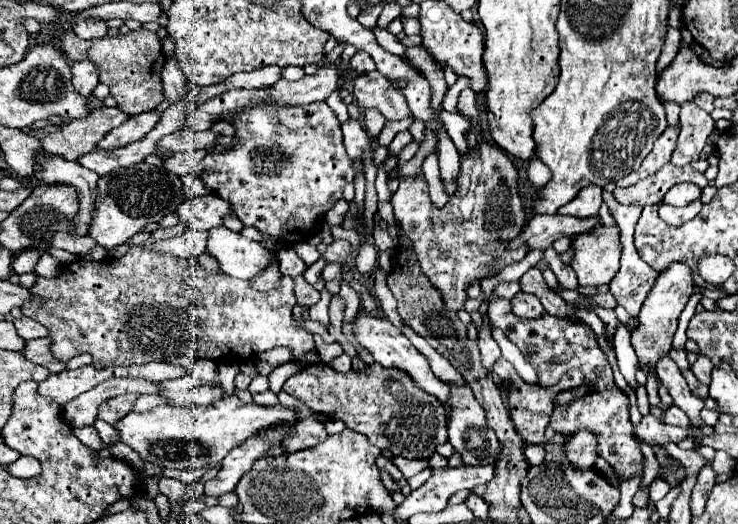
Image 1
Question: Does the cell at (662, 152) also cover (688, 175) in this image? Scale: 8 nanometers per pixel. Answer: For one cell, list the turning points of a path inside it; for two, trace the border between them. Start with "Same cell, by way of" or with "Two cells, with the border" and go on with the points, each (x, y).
Two cells, with the border (617, 186), (629, 187), (630, 185), (635, 185), (640, 179), (645, 179), (657, 173), (665, 164), (671, 162)

